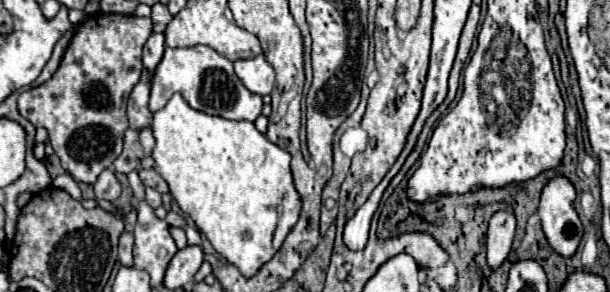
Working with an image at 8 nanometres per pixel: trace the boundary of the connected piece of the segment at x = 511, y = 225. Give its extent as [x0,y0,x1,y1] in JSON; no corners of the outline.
[488,209,516,269]

